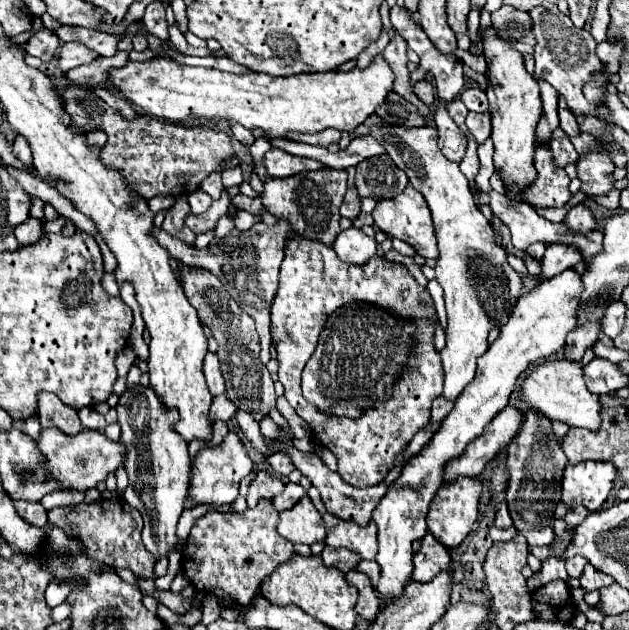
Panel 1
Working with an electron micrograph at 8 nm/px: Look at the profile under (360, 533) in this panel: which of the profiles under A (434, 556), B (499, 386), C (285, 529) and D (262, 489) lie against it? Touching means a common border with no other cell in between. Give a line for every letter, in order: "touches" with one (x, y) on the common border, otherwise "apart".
A: apart
B: touches (376, 539)
C: touches (320, 513)
D: apart

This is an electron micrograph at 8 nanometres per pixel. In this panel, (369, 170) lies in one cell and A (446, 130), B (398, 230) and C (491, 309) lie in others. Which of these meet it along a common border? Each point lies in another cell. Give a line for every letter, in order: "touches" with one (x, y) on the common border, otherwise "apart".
A: apart
B: touches (395, 195)
C: touches (398, 167)

